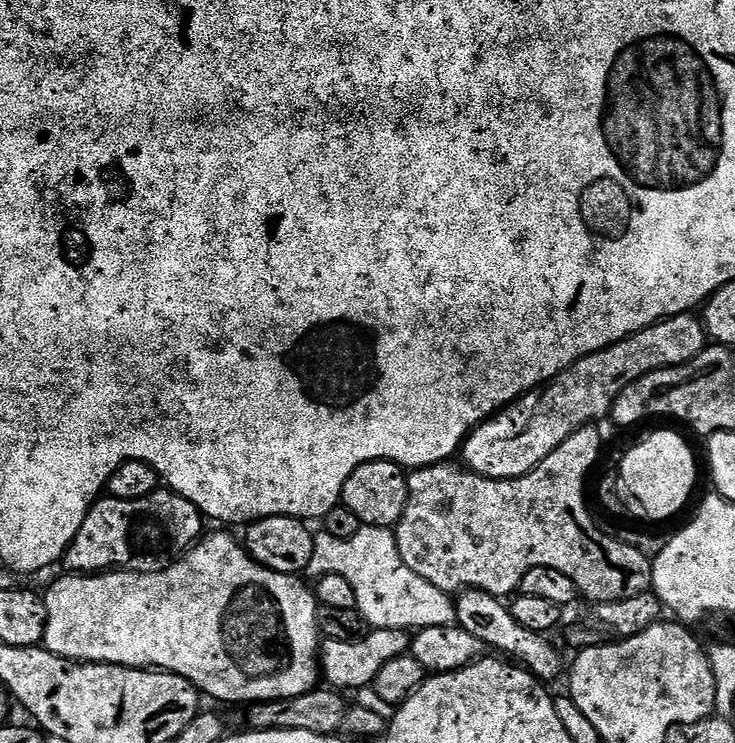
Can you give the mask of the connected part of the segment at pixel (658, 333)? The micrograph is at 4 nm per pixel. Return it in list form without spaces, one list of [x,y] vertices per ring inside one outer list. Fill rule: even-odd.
[[[683,312],[677,316],[666,316],[657,324],[638,330],[632,336],[627,336],[625,340],[611,344],[609,348],[584,356],[577,364],[571,364],[567,370],[548,381],[539,390],[525,395],[509,404],[499,414],[485,420],[480,427],[474,428],[464,441],[463,463],[471,472],[476,472],[480,476],[489,476],[495,480],[516,480],[527,472],[533,472],[547,456],[554,454],[554,450],[558,450],[558,446],[562,446],[562,442],[566,442],[566,438],[570,438],[570,434],[574,434],[579,428],[595,425],[600,422],[596,420],[602,419],[603,416],[605,419],[611,413],[612,404],[618,398],[618,394],[622,394],[626,386],[630,386],[646,374],[656,372],[659,368],[682,366],[698,358],[698,354],[704,351],[705,347],[704,321],[699,315]]]

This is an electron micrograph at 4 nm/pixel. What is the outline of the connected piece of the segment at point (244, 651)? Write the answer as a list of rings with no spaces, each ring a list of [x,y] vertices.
[[[220,530],[224,532],[209,531],[199,542],[192,545],[187,552],[183,553],[179,558],[173,559],[171,563],[160,569],[158,572],[141,572],[139,570],[100,570],[95,574],[67,574],[61,580],[56,580],[49,586],[48,592],[43,593],[44,605],[48,611],[48,621],[46,622],[46,634],[42,641],[43,647],[49,652],[53,652],[56,656],[65,656],[67,660],[79,660],[89,664],[121,664],[124,668],[146,668],[149,670],[163,670],[173,672],[182,678],[186,678],[192,685],[199,688],[205,697],[213,696],[216,700],[225,700],[228,704],[244,704],[243,706],[251,706],[261,700],[277,700],[278,698],[298,698],[298,694],[306,694],[317,687],[322,680],[322,669],[320,667],[320,654],[322,651],[322,633],[320,630],[320,613],[318,611],[318,601],[316,593],[311,587],[308,588],[303,584],[299,575],[290,572],[275,572],[266,566],[262,566],[255,558],[248,555],[248,549],[243,543],[240,544],[231,536],[231,531]]]

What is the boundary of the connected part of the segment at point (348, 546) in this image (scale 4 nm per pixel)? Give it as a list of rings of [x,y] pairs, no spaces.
[[[361,526],[354,538],[345,540],[321,531],[314,542],[314,554],[310,558],[307,575],[319,578],[326,574],[342,574],[342,578],[354,586],[355,609],[363,614],[373,629],[419,630],[456,623],[453,597],[426,582],[426,578],[414,574],[414,570],[402,562],[393,529]]]

